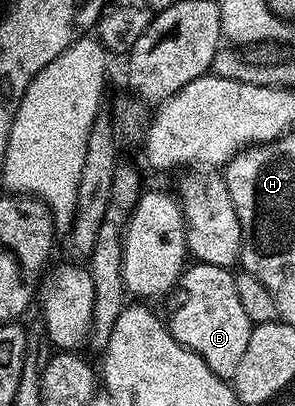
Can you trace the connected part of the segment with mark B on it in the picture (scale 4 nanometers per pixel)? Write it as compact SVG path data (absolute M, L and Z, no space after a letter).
M192 263L184 267L183 275L179 277L177 287L170 293L169 301L175 309L171 312L171 317L166 317L167 328L189 350L193 350L223 380L234 381L237 374L237 365L240 364L242 356L245 354L245 346L249 346L249 334L252 330L252 322L245 315L245 309L237 299L237 286L231 268L222 268L212 264Z

